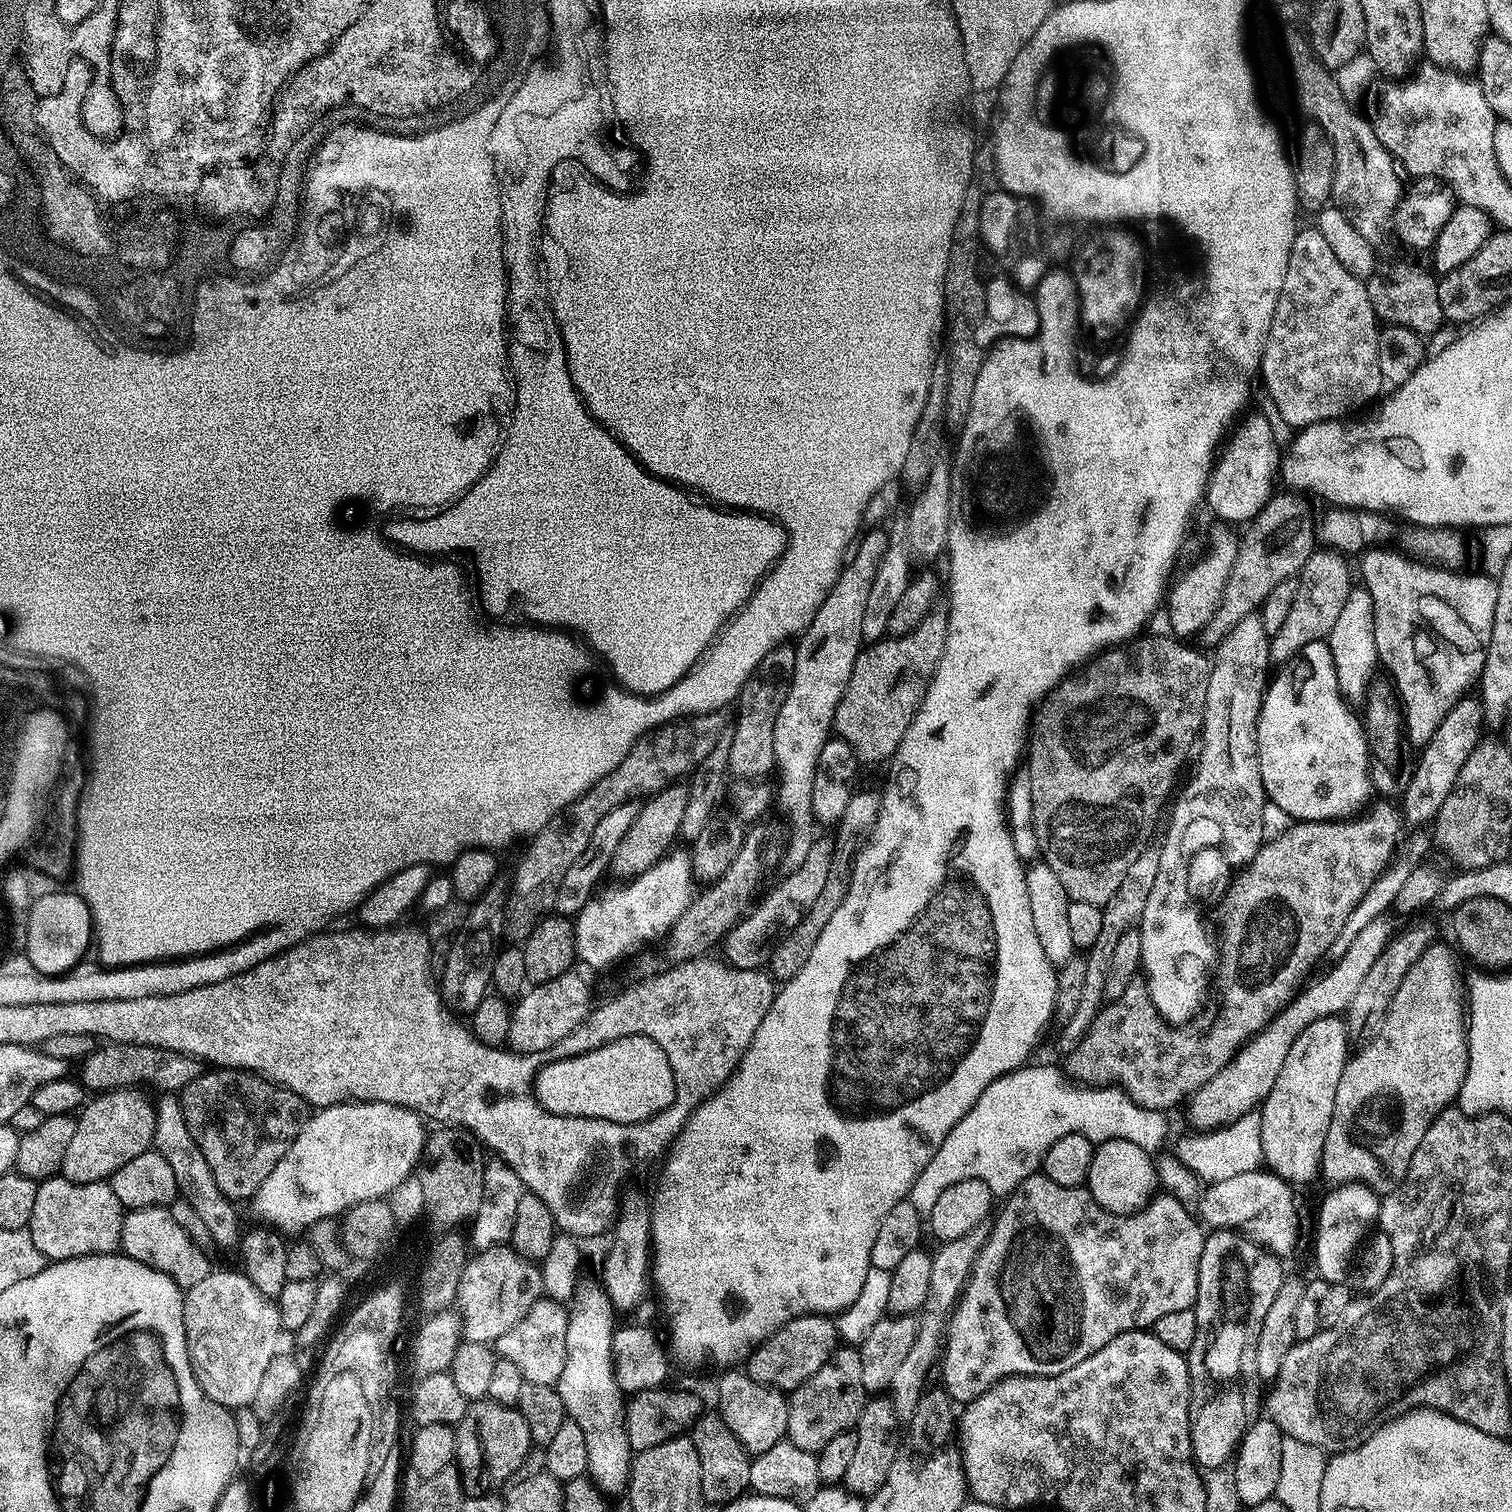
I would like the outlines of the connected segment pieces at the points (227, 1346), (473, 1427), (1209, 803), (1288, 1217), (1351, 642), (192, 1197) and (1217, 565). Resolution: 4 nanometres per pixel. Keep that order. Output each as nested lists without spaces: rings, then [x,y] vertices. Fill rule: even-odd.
[[[214,1270],[184,1292],[184,1329],[192,1373],[201,1390],[223,1408],[247,1409],[258,1394],[266,1366],[278,1354],[276,1343],[282,1329],[275,1303],[265,1298],[243,1271]]]
[[[487,1398],[469,1403],[468,1412],[458,1425],[458,1448],[462,1453],[462,1460],[464,1456],[465,1462],[472,1464],[474,1471],[480,1472],[480,1477],[476,1480],[477,1486],[480,1487],[477,1489],[480,1490],[495,1489],[492,1488],[495,1484],[507,1485],[515,1477],[518,1466],[522,1466],[522,1458],[526,1458],[526,1454],[533,1446],[530,1426],[526,1426],[526,1418],[522,1418],[520,1409],[511,1408]]]
[[[1215,645],[1208,670],[1202,739],[1198,744],[1200,761],[1192,781],[1185,786],[1176,805],[1175,800],[1171,805],[1172,820],[1178,827],[1188,828],[1195,820],[1201,820],[1205,834],[1212,839],[1209,841],[1218,842],[1219,848],[1226,850],[1233,866],[1246,864],[1265,839],[1266,797],[1256,727],[1269,680],[1270,664],[1260,664],[1260,660],[1228,660],[1223,646]]]
[[[1271,1170],[1238,1174],[1217,1184],[1208,1184],[1203,1189],[1198,1200],[1199,1215],[1205,1225],[1213,1224],[1213,1229],[1235,1230],[1256,1241],[1261,1248],[1287,1258],[1295,1250],[1296,1239],[1300,1236],[1300,1216],[1296,1213],[1296,1200],[1292,1192],[1293,1185]]]
[[[1352,587],[1345,604],[1342,605],[1342,611],[1334,621],[1334,630],[1330,630],[1327,642],[1330,654],[1334,658],[1340,695],[1349,705],[1363,705],[1368,692],[1366,680],[1370,676],[1370,668],[1373,664],[1375,666],[1378,658],[1374,642],[1374,598],[1367,587]]]
[[[164,1094],[159,1097],[154,1104],[154,1119],[156,1121],[156,1138],[154,1141],[155,1151],[170,1162],[170,1167],[174,1170],[177,1193],[190,1206],[194,1206],[194,1211],[202,1217],[202,1223],[206,1230],[210,1230],[210,1238],[213,1245],[224,1248],[235,1249],[242,1239],[242,1227],[240,1220],[236,1217],[237,1205],[218,1190],[218,1182],[214,1182],[214,1174],[210,1166],[206,1166],[206,1158],[202,1158],[202,1150],[190,1138],[190,1130],[186,1126],[186,1118],[182,1114],[182,1106],[179,1099],[172,1094]]]
[[[1216,522],[1208,532],[1208,549],[1205,550],[1204,557],[1194,561],[1180,577],[1177,575],[1174,583],[1167,589],[1168,624],[1177,637],[1188,638],[1184,636],[1192,636],[1195,632],[1202,631],[1207,626],[1208,619],[1215,614],[1224,591],[1227,588],[1229,591],[1230,570],[1234,566],[1234,558],[1238,558],[1240,549],[1240,536],[1231,530],[1233,531],[1227,523]]]

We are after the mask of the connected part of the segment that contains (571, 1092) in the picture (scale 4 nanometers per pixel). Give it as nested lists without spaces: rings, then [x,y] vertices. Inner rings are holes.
[[[620,1036],[608,1044],[593,1046],[589,1052],[556,1059],[537,1072],[534,1085],[536,1101],[555,1116],[585,1116],[609,1120],[617,1126],[638,1126],[676,1100],[672,1067],[651,1036]]]

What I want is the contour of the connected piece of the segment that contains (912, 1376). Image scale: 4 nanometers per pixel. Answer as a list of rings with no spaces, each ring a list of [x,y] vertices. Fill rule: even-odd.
[[[987,1223],[974,1226],[974,1230],[970,1230],[970,1234],[962,1234],[962,1238],[943,1241],[939,1245],[940,1249],[932,1256],[930,1291],[926,1293],[926,1302],[918,1313],[916,1341],[914,1346],[910,1346],[910,1354],[906,1354],[898,1374],[894,1374],[894,1382],[890,1389],[892,1409],[896,1412],[896,1419],[901,1422],[910,1422],[918,1414],[918,1409],[921,1407],[920,1395],[924,1392],[928,1371],[931,1370],[932,1363],[935,1360],[937,1363],[938,1357],[941,1355],[942,1341],[946,1336],[946,1325],[969,1283],[976,1257],[979,1255],[980,1249],[984,1247],[985,1241],[988,1240],[989,1231]]]

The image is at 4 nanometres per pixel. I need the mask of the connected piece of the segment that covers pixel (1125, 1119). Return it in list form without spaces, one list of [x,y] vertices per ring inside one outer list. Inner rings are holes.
[[[1036,1064],[1016,1069],[999,1076],[974,1102],[974,1106],[961,1120],[946,1134],[946,1142],[938,1146],[938,1154],[926,1162],[922,1174],[918,1174],[916,1186],[911,1190],[911,1202],[914,1210],[918,1210],[921,1218],[927,1218],[930,1210],[938,1203],[940,1195],[954,1182],[966,1182],[966,1178],[978,1178],[990,1186],[993,1197],[1004,1198],[1011,1194],[1022,1181],[1041,1171],[1046,1150],[1058,1142],[1058,1138],[1066,1138],[1066,1134],[1081,1132],[1086,1138],[1090,1138],[1093,1145],[1101,1144],[1107,1140],[1125,1140],[1142,1146],[1150,1154],[1161,1151],[1160,1146],[1168,1136],[1168,1120],[1163,1111],[1155,1108],[1140,1108],[1134,1101],[1121,1092],[1119,1088],[1098,1088],[1095,1086],[1073,1086],[1064,1082],[1059,1067],[1051,1068],[1048,1064]]]

